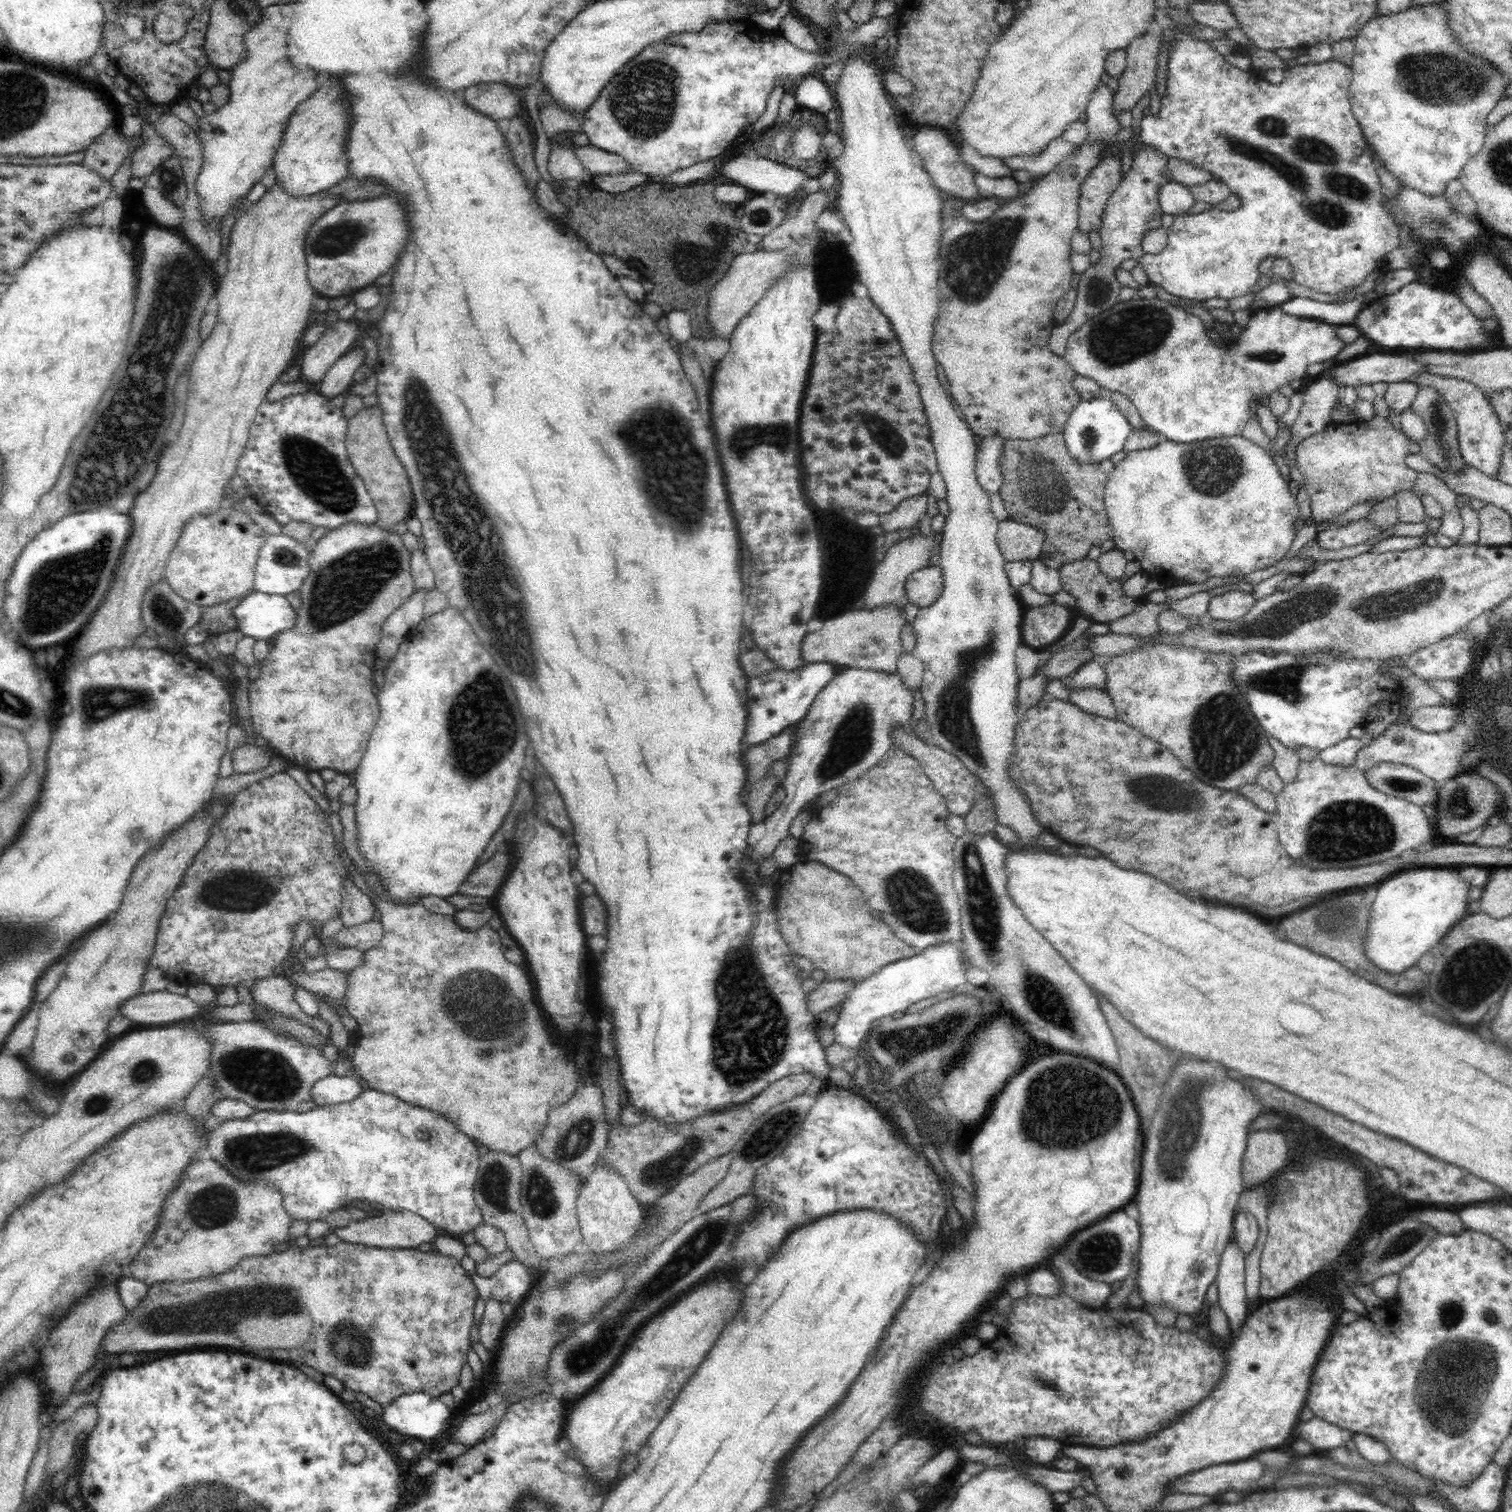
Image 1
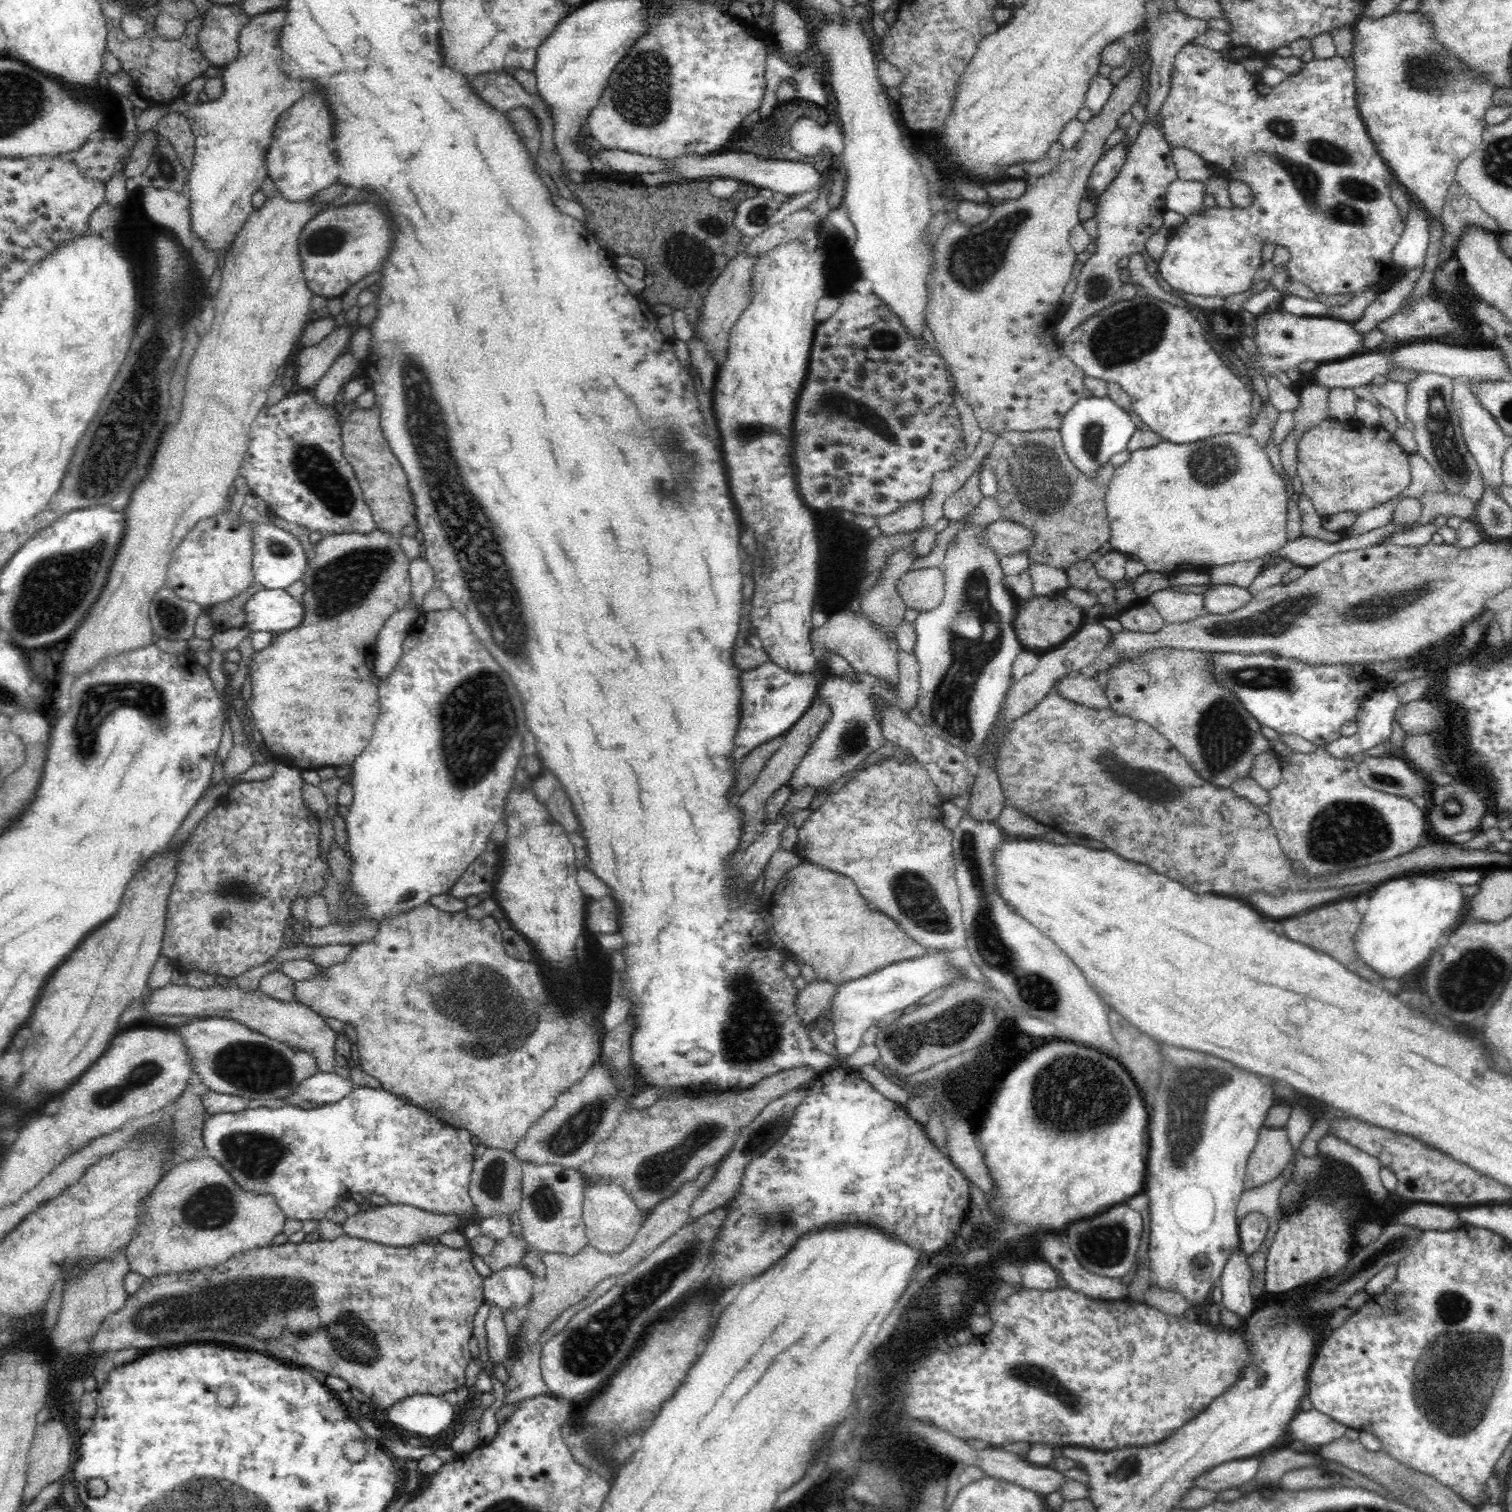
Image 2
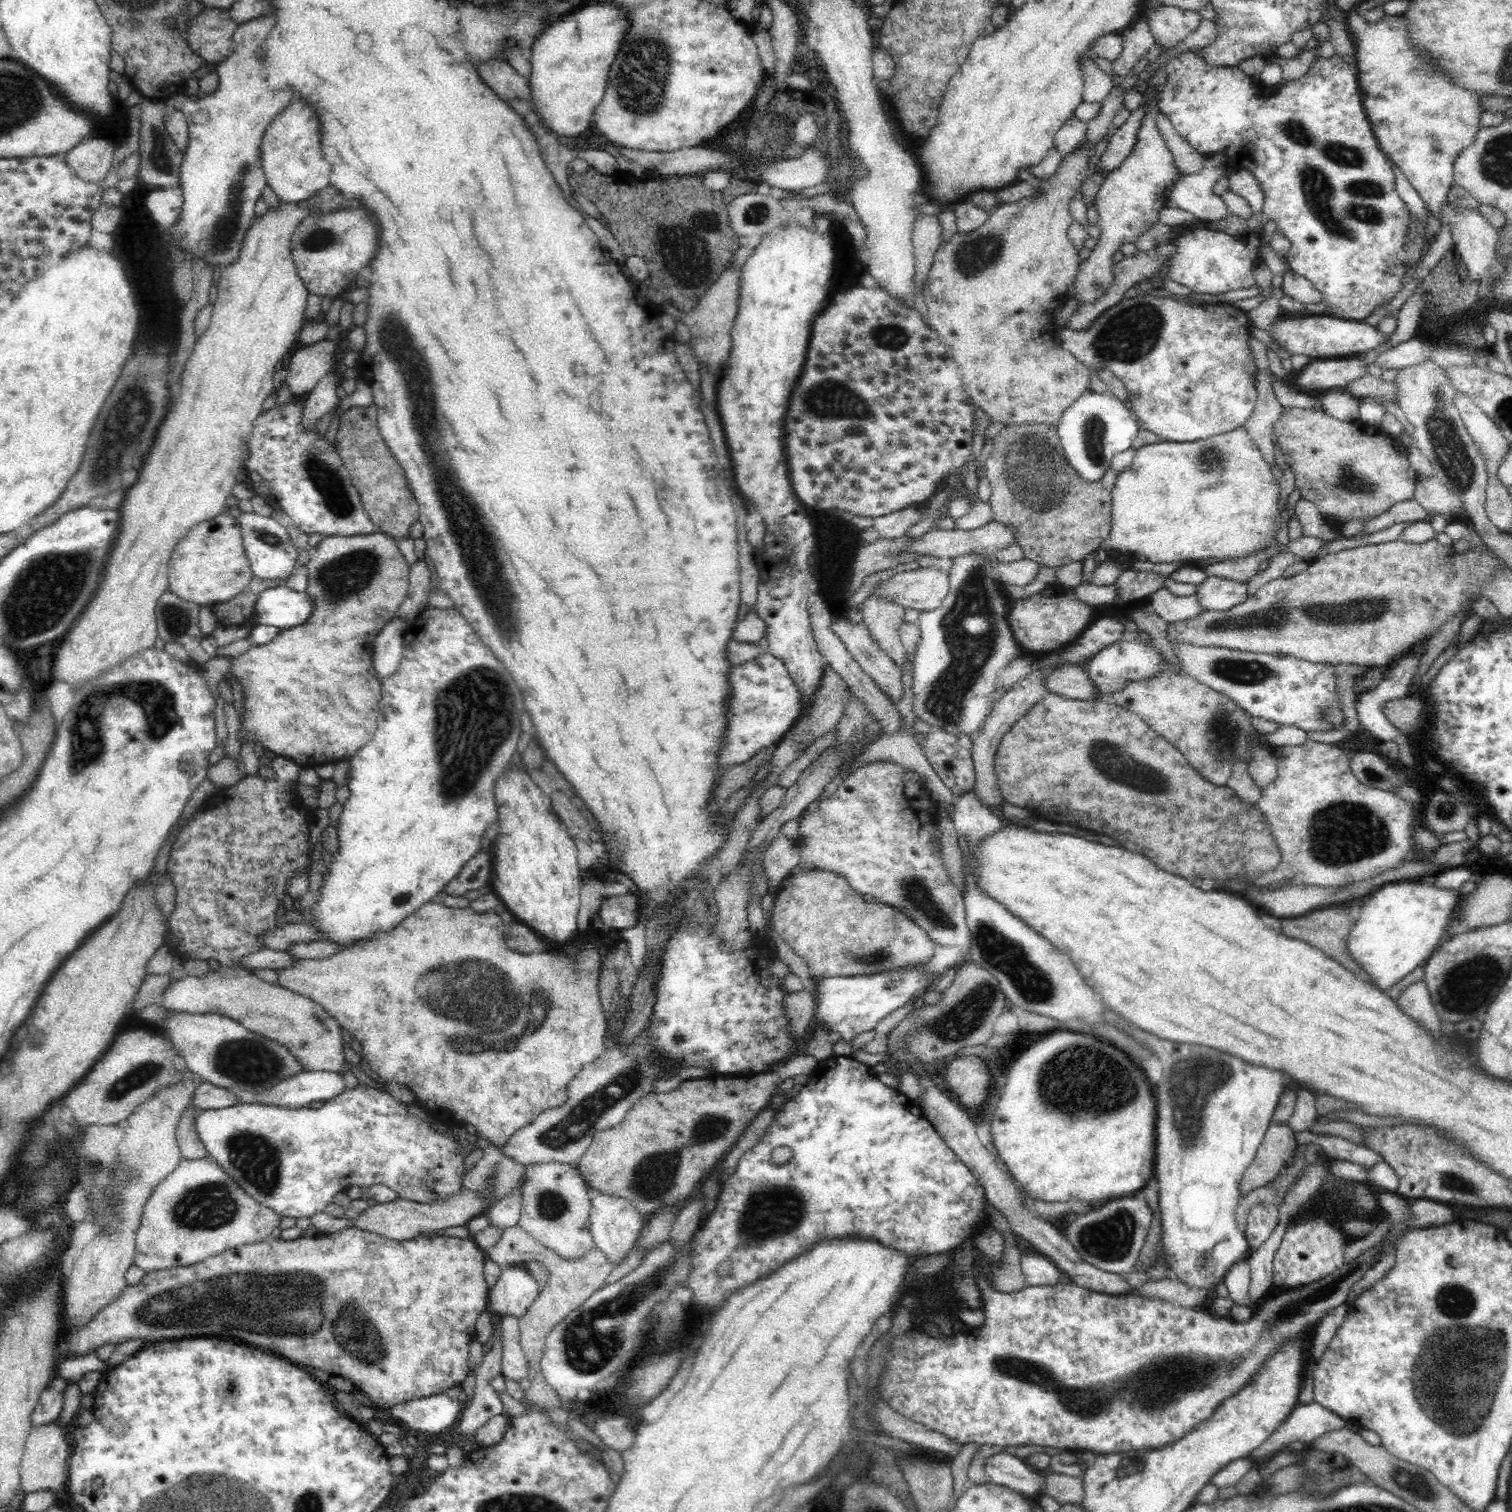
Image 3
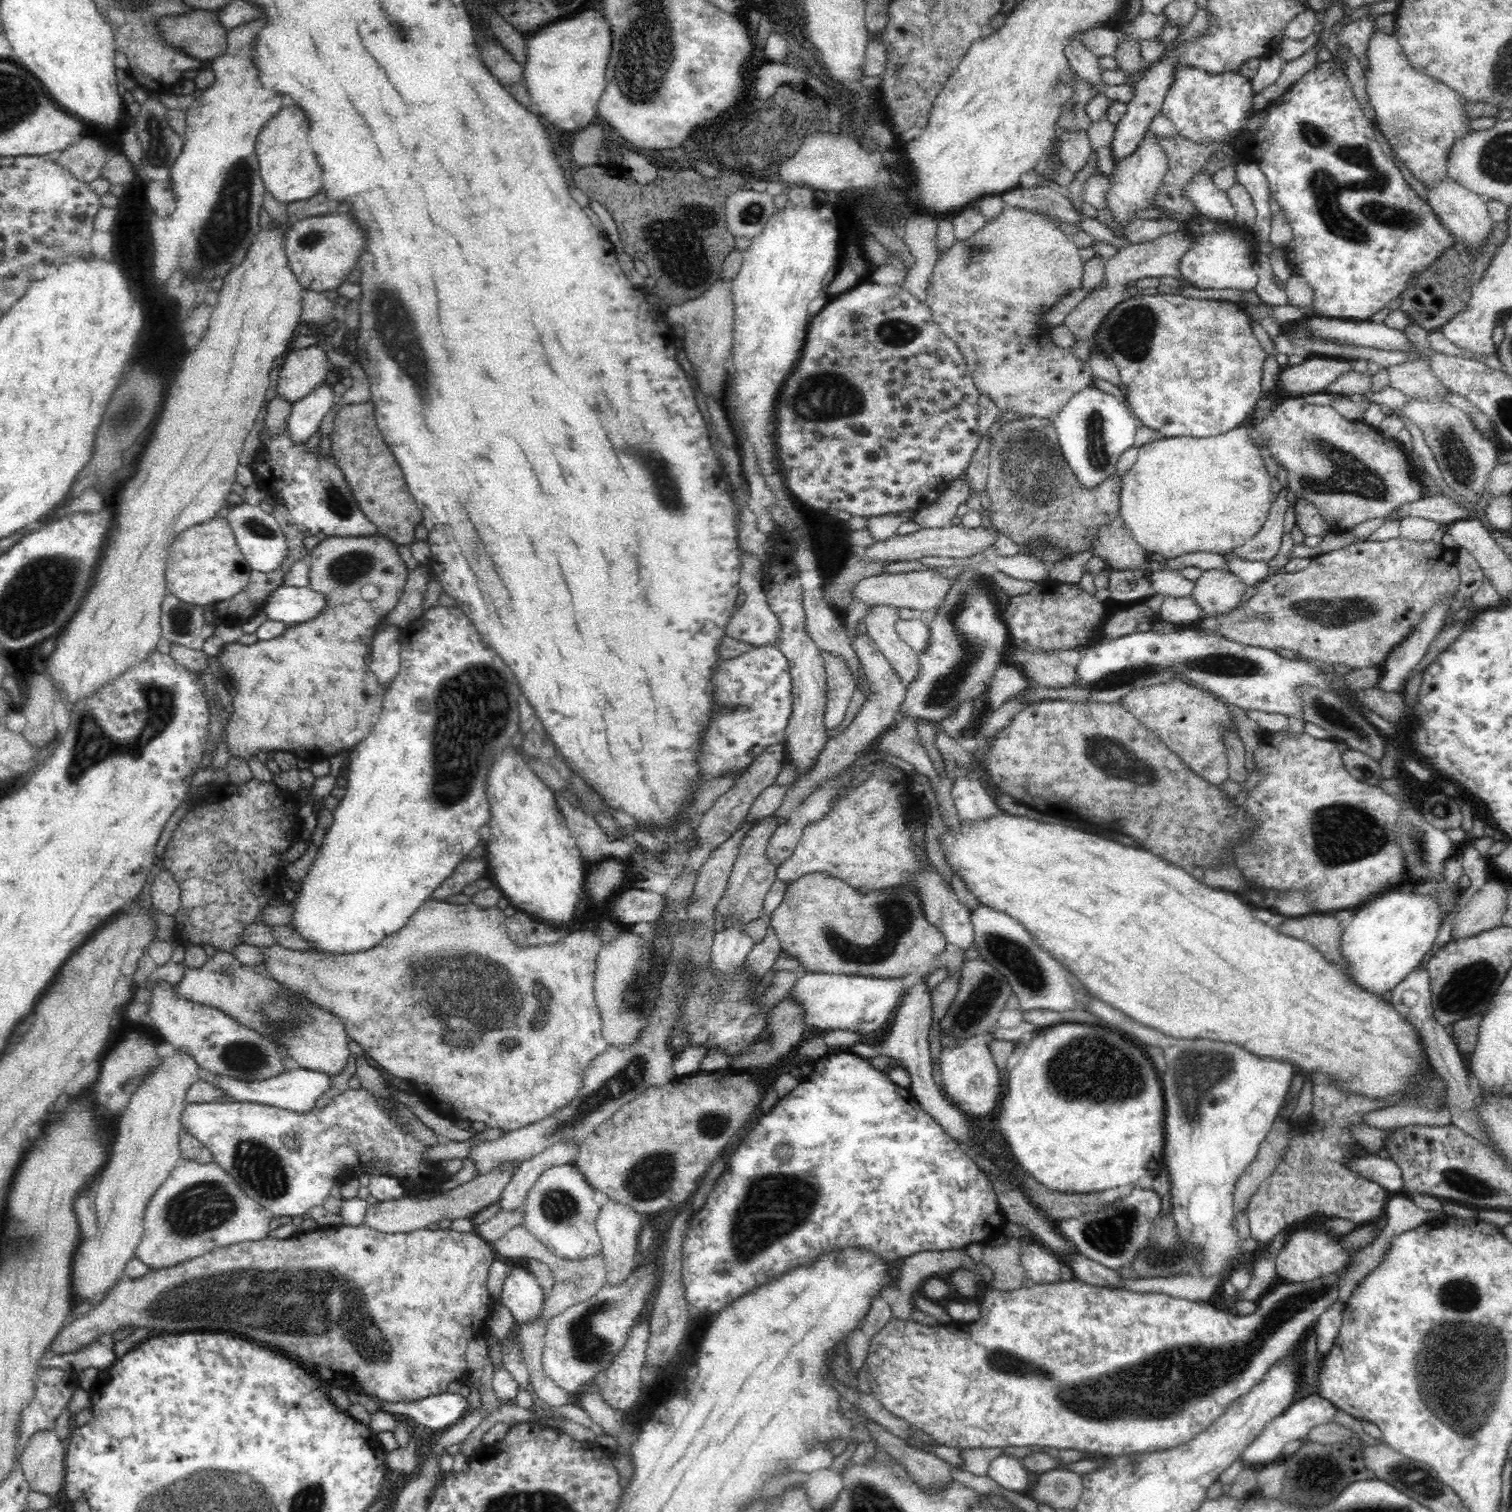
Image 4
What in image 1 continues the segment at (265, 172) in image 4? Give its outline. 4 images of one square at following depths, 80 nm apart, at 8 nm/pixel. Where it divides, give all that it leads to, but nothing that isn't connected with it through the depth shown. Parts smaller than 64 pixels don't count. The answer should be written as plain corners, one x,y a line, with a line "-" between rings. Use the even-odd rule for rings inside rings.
336,78
324,80
320,90
301,102
291,114
274,158
275,180
290,196
304,197
327,191
347,177
349,153
346,147
349,146
353,111
349,109
344,92

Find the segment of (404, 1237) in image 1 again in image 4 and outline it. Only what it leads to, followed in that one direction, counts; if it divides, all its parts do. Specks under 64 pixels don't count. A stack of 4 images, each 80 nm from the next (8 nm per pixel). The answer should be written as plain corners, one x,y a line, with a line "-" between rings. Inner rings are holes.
508,1161
503,1169
494,1169
489,1173
478,1175
470,1183
430,1198
418,1199
414,1196
403,1195
395,1201
378,1201
367,1208
364,1225
386,1234
408,1234
418,1227
425,1227
432,1223
440,1224
444,1219
450,1219
450,1222
456,1219
471,1219
471,1216
476,1215
483,1208
498,1202
502,1188
513,1175
512,1170
515,1171
520,1163
520,1161

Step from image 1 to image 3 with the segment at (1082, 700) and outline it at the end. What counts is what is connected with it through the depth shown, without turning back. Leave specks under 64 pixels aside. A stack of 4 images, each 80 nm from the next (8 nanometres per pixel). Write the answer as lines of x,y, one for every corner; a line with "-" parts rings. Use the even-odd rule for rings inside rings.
1064,665
1049,667
1045,671
1045,686
1050,693
1063,696
1064,699
1098,702
1096,689
1080,665

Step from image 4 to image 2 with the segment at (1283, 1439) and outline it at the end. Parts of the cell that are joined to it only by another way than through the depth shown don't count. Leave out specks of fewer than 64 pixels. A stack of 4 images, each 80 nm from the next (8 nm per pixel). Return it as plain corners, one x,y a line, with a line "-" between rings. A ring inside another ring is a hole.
1312,1410
1312,1412
1300,1411
1292,1420
1287,1430
1287,1443
1290,1440
1302,1440
1310,1446
1326,1446
1333,1440
1344,1437
1347,1428
1332,1421
1328,1416

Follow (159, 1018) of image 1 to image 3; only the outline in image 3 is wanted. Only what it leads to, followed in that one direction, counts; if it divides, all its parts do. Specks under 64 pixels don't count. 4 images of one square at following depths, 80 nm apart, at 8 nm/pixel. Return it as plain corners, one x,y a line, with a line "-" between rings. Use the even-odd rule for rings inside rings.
244,967
220,968
216,972
210,970
210,974
204,978
186,976
184,980
171,982
162,992
160,1005
173,1011
221,1014
231,1018
246,1030
282,1044
308,1071
338,1073
345,1062
339,1022
327,1010
320,1009
304,995
250,976

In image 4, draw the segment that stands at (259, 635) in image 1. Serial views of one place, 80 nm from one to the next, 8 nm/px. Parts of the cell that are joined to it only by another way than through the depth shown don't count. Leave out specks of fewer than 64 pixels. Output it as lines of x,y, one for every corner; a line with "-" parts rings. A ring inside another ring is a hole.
283,584
266,596
261,610
266,615
266,621
282,622
289,628
316,618
324,606
324,594
310,589
310,586
296,588

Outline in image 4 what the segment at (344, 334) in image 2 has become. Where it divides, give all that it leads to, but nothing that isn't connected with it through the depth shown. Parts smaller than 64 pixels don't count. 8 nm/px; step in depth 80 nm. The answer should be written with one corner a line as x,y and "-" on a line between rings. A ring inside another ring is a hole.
328,345
291,348
287,352
286,362
280,362
277,368
280,396
288,402
298,402
325,380
329,366
326,347

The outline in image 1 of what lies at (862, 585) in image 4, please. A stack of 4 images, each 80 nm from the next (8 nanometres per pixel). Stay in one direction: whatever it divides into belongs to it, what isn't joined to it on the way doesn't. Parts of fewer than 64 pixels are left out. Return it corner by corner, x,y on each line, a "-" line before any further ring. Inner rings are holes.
929,566
918,570
906,579
907,597
918,608
926,608
937,600
942,592
943,575
939,566

